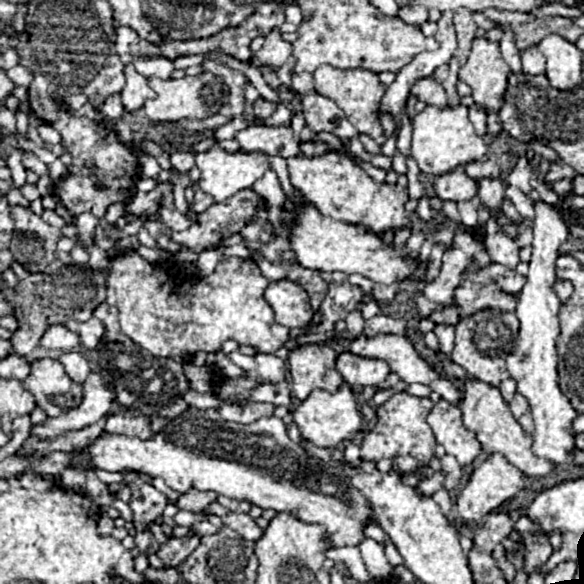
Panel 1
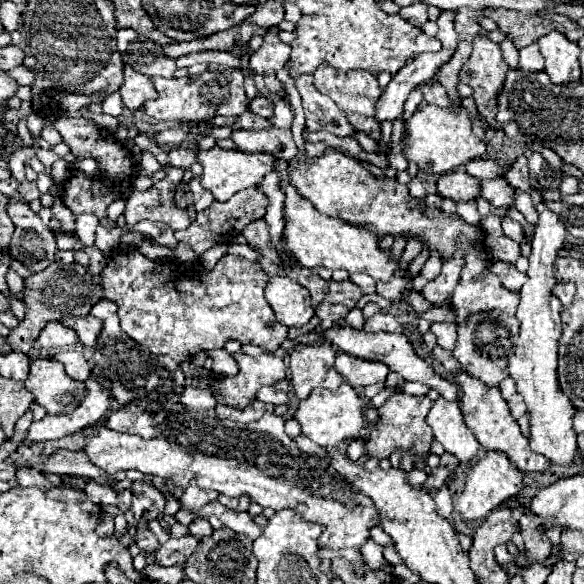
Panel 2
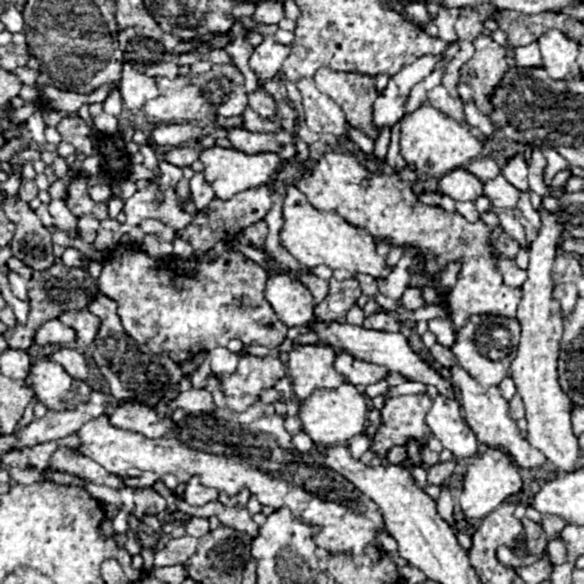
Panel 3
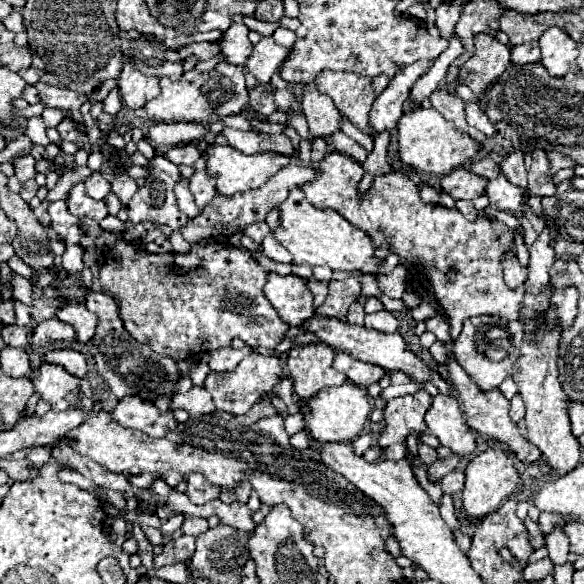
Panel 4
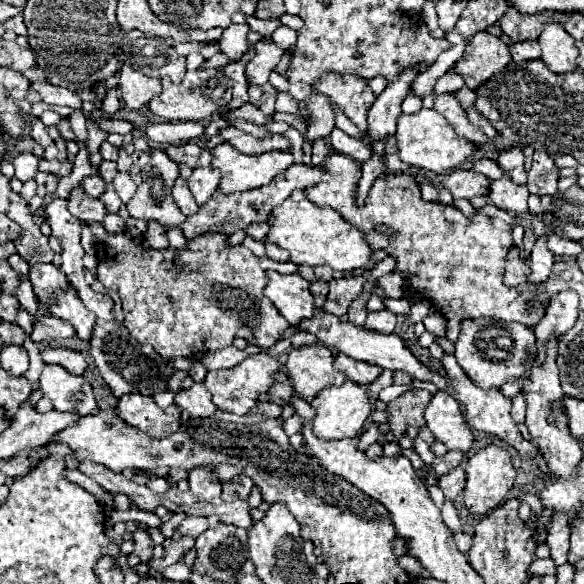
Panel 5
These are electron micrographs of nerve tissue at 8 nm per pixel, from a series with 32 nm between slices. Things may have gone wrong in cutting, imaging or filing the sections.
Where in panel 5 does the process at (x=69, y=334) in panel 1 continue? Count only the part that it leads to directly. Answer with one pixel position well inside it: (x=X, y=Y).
(x=48, y=328)

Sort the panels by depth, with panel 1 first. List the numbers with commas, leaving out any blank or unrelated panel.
1, 2, 3, 4, 5

